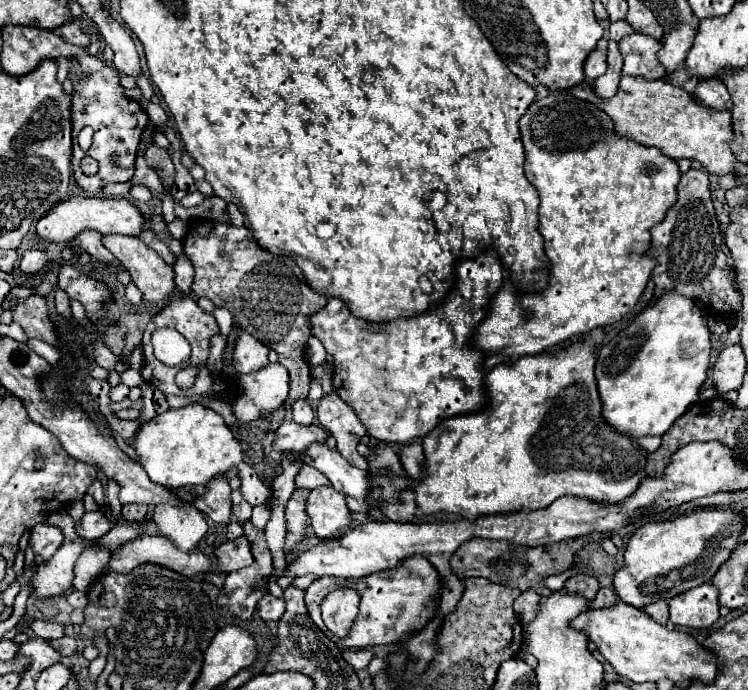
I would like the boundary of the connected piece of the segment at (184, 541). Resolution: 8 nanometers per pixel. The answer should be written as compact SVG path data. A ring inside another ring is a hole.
M160 504L154 508L152 520L158 526L158 534L174 542L182 552L194 550L208 532L202 512L190 504Z

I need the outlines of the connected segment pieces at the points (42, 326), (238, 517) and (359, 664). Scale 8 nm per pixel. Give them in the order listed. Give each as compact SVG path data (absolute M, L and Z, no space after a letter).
M30 296L26 300L20 300L12 310L12 314L14 314L14 322L22 324L28 336L42 338L48 344L58 344L58 336L48 318L46 300L42 296Z
M240 490L232 492L232 512L234 512L230 518L232 526L226 526L228 540L236 540L236 536L244 536L242 524L246 524L252 516L252 506L240 496Z
M342 648L342 658L352 664L356 668L356 672L360 672L362 668L366 668L370 664L370 660L374 658L372 650L352 650L352 648Z

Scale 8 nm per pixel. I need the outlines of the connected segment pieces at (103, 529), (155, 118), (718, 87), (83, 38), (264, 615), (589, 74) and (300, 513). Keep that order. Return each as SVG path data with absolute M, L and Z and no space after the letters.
M100 511L84 512L80 522L76 524L76 534L80 538L98 539L106 534L116 522L108 518Z
M150 102L150 104L146 106L146 112L148 112L148 116L150 116L150 120L152 120L154 124L168 124L168 122L170 122L168 114L164 112L164 108L162 108L160 104Z
M718 78L700 80L698 86L694 88L694 96L704 106L710 106L710 108L716 108L716 110L730 110L732 108L730 94L728 94L726 86L722 84L722 80L718 80Z
M74 18L72 22L64 24L62 28L56 28L52 32L56 32L58 36L64 36L64 40L68 40L70 44L76 44L76 46L82 46L82 48L88 48L92 44L92 34L84 34L82 32L82 18Z
M264 594L258 602L258 616L264 622L276 622L284 614L284 598L274 598L270 594Z
M602 38L596 44L596 48L588 54L588 58L584 62L584 76L586 78L594 80L606 72L606 46L608 46L608 40Z
M296 490L286 508L286 522L288 522L288 536L286 536L286 552L298 546L304 540L306 528L306 496L308 490Z

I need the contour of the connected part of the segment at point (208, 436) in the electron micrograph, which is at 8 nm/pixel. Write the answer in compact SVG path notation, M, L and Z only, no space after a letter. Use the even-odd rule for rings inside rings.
M188 404L178 410L170 408L144 422L136 432L132 446L148 478L170 490L208 484L208 480L222 476L242 462L242 444L234 440L224 418L200 404Z

